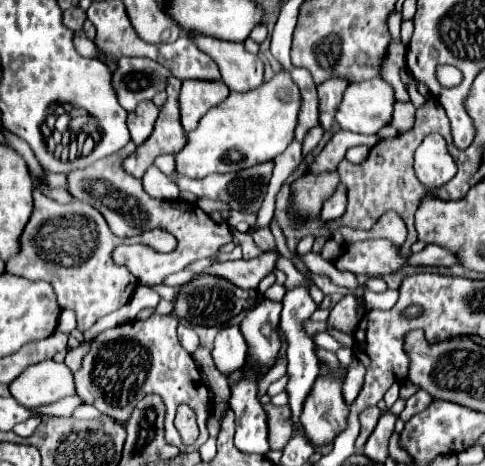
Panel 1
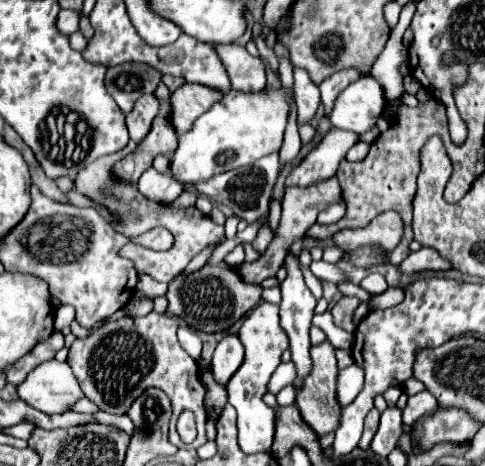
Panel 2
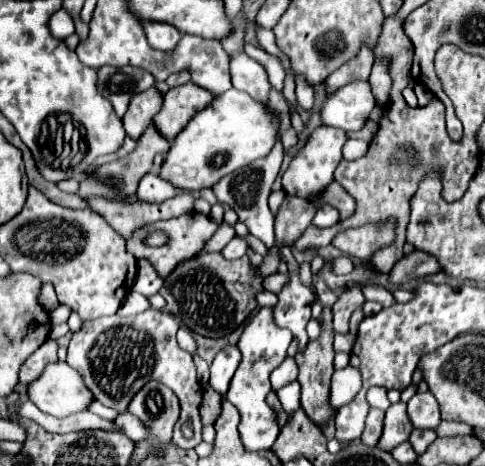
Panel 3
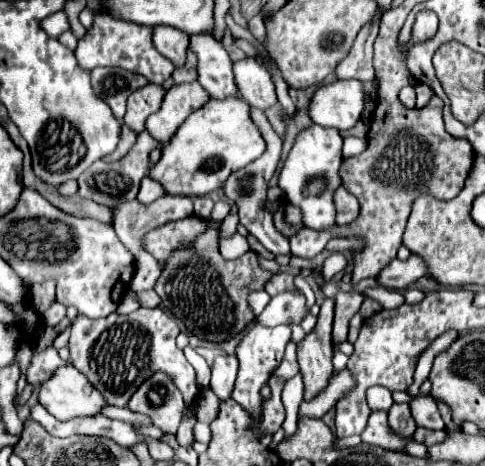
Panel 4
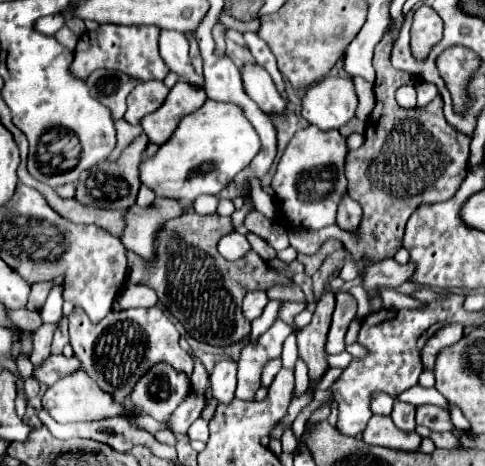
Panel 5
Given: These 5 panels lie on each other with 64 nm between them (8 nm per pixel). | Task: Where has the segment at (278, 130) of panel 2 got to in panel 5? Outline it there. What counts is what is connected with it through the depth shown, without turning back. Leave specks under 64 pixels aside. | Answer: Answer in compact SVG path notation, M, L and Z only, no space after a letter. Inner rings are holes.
M206 100L202 108L180 120L176 132L160 146L156 156L142 162L140 180L150 186L156 196L192 202L202 194L218 194L226 188L232 178L252 162L258 150L260 138L240 106Z

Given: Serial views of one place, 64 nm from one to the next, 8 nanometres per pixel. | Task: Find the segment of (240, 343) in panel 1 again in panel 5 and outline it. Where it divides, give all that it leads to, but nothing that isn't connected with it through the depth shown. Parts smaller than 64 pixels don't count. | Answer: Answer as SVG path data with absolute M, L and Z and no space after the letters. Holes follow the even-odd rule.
M222 358L214 364L214 370L210 374L210 388L212 396L222 402L230 404L234 400L236 390L236 362L230 358Z

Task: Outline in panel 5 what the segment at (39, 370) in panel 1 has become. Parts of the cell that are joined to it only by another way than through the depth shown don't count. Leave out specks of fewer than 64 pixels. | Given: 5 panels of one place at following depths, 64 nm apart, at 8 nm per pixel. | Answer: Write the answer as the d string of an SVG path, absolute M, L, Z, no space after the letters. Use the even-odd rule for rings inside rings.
M84 370L70 372L68 376L60 378L56 384L52 384L46 390L46 394L42 396L42 406L56 422L62 422L62 424L66 424L66 422L94 422L94 420L102 420L106 416L128 414L124 404L118 404L108 392L102 392L98 388L98 384L86 376Z

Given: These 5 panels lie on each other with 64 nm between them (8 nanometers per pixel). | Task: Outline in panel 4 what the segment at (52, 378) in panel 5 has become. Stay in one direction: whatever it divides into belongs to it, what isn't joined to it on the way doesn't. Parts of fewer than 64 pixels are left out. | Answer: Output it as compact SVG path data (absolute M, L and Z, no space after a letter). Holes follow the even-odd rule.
M48 346L32 356L30 366L26 368L26 382L38 386L44 380L48 380L58 366L64 366L64 360L58 356L54 346Z

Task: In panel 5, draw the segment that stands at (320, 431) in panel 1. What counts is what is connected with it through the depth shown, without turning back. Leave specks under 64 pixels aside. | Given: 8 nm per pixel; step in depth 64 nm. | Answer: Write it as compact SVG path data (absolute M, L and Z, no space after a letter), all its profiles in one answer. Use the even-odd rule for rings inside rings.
M324 292L322 298L318 300L312 322L306 328L300 328L296 334L298 336L298 354L308 366L308 376L310 376L308 392L314 390L316 382L328 370L328 352L326 352L324 344L326 344L332 312L334 312L334 294Z

